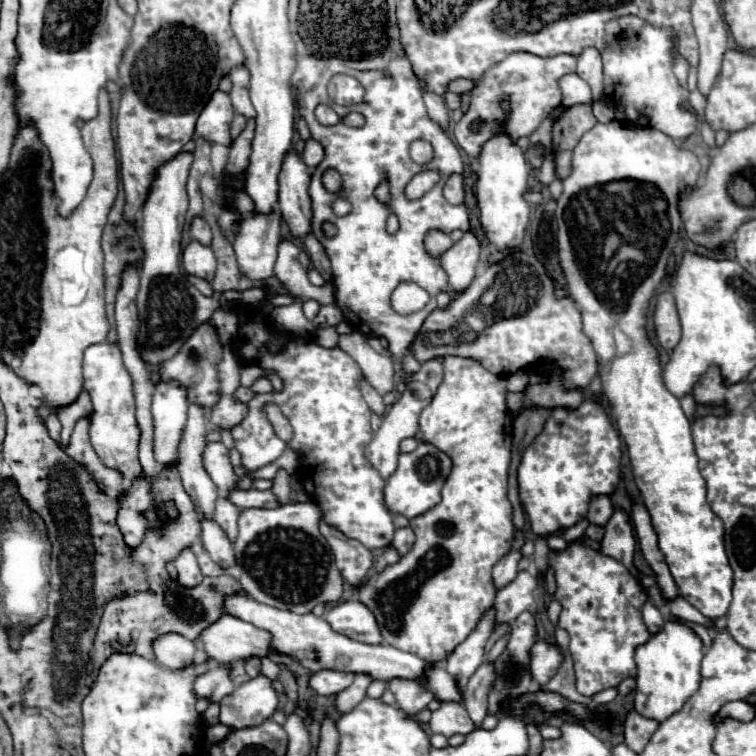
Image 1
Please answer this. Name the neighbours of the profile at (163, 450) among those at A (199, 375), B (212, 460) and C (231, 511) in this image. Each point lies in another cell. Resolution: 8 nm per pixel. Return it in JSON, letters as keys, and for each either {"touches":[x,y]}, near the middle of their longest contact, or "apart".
{"A":{"touches":[180,384]},"B":"apart","C":"apart"}

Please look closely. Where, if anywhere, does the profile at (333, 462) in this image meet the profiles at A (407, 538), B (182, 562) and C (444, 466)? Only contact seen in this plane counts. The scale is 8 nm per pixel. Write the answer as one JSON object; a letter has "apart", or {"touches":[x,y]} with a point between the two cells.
{"A":{"touches":[392,537]},"B":"apart","C":{"touches":[382,500]}}

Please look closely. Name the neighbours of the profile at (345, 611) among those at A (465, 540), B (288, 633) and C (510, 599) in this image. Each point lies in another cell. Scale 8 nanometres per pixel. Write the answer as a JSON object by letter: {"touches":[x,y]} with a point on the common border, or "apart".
{"A":{"touches":[373,615]},"B":{"touches":[348,636]},"C":"apart"}

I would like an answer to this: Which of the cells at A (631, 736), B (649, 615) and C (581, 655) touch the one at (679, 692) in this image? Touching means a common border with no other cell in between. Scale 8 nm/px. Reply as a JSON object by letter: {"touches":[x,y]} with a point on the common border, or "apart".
{"A":{"touches":[646,717]},"B":{"touches":[660,629]},"C":{"touches":[635,652]}}

